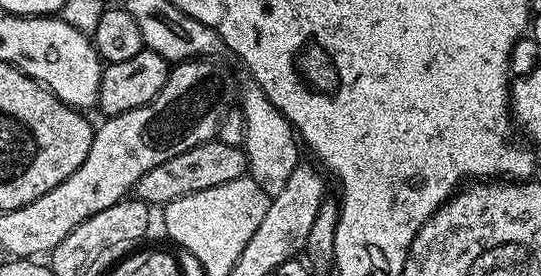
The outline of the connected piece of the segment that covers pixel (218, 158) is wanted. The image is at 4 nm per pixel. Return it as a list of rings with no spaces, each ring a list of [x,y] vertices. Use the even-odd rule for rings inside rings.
[[[216,140],[195,144],[187,152],[179,156],[171,156],[171,160],[163,160],[151,172],[139,179],[135,187],[136,197],[148,202],[150,207],[161,208],[165,203],[179,196],[191,196],[191,192],[203,192],[203,188],[219,188],[219,184],[231,184],[231,180],[246,177],[249,169],[249,159],[240,146],[223,144]]]

